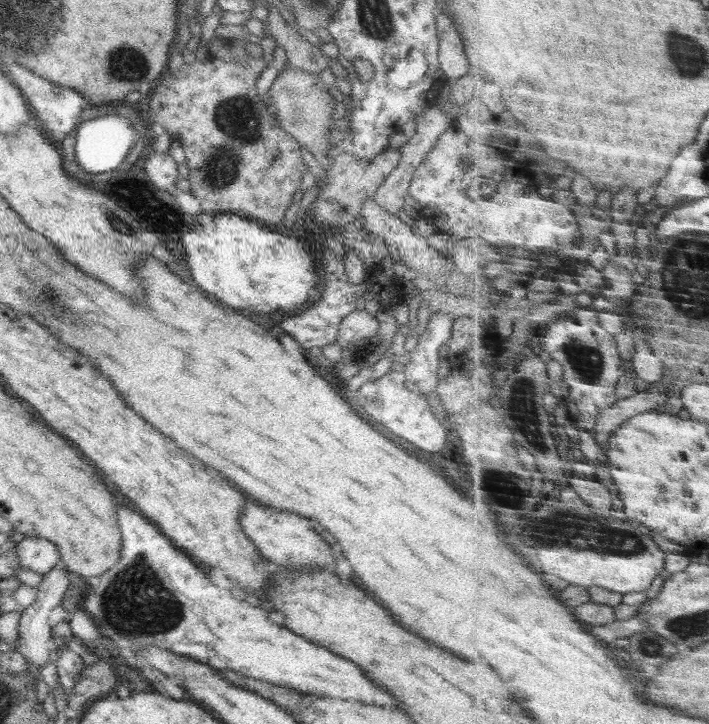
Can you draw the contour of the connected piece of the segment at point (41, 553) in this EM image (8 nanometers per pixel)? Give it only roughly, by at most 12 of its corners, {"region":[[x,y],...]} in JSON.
{"region":[[25,536],[16,553],[23,568],[41,575],[61,565],[58,546]]}

